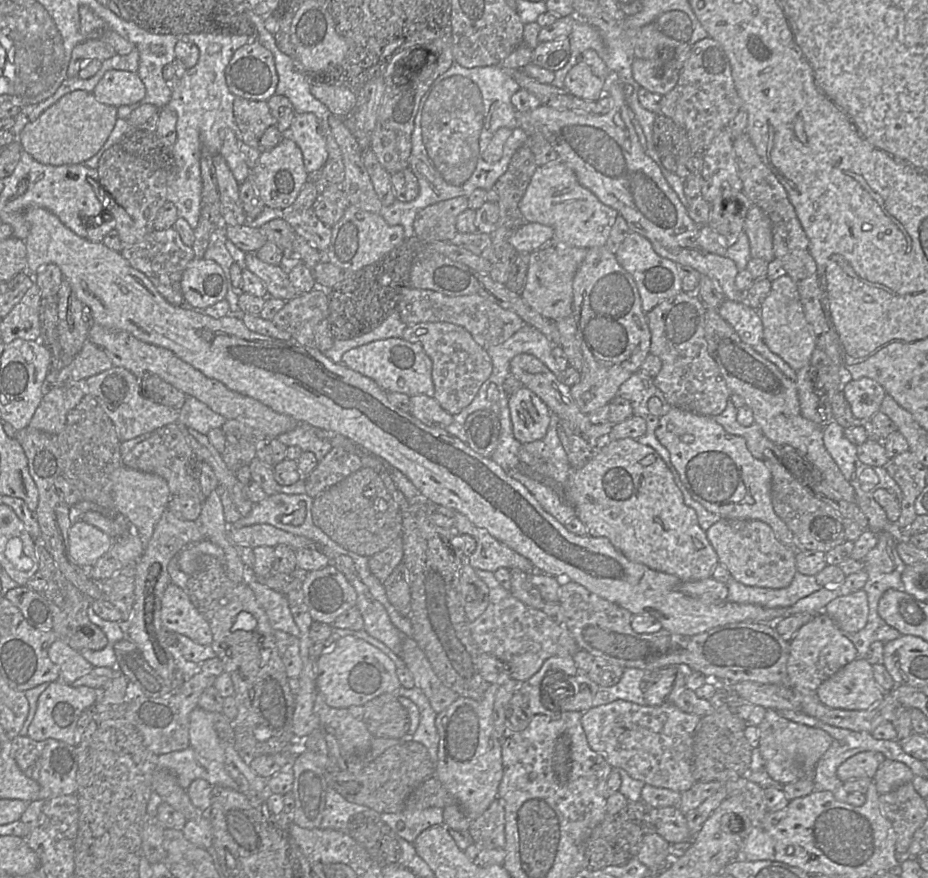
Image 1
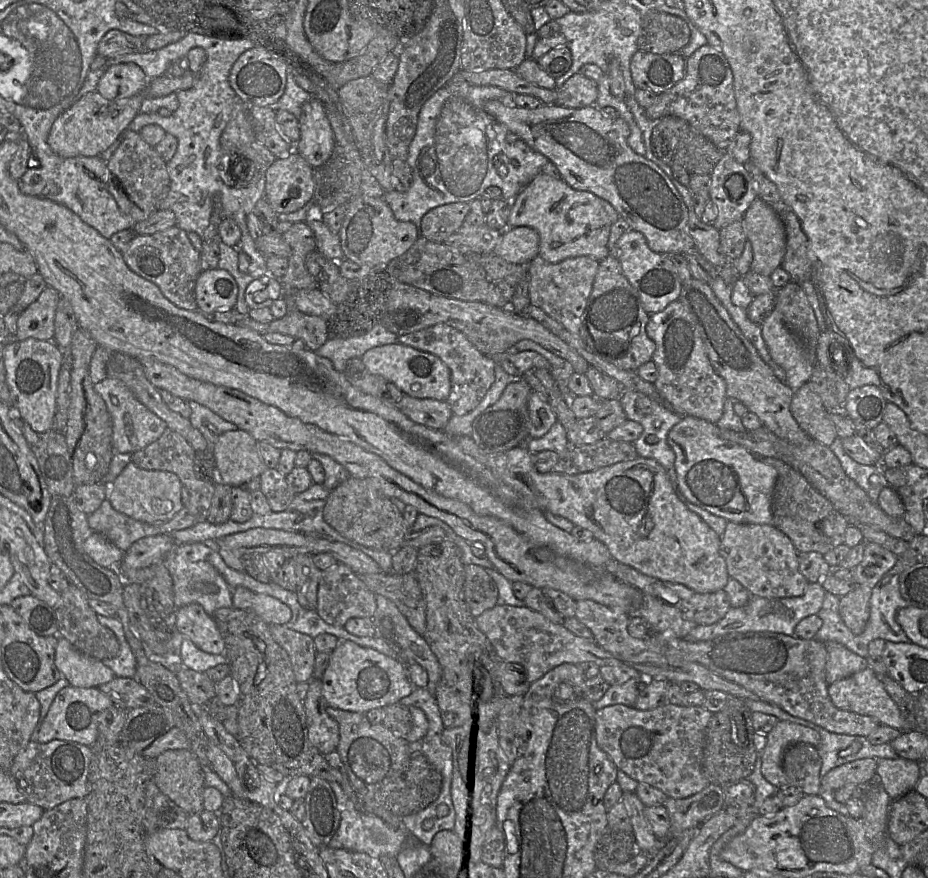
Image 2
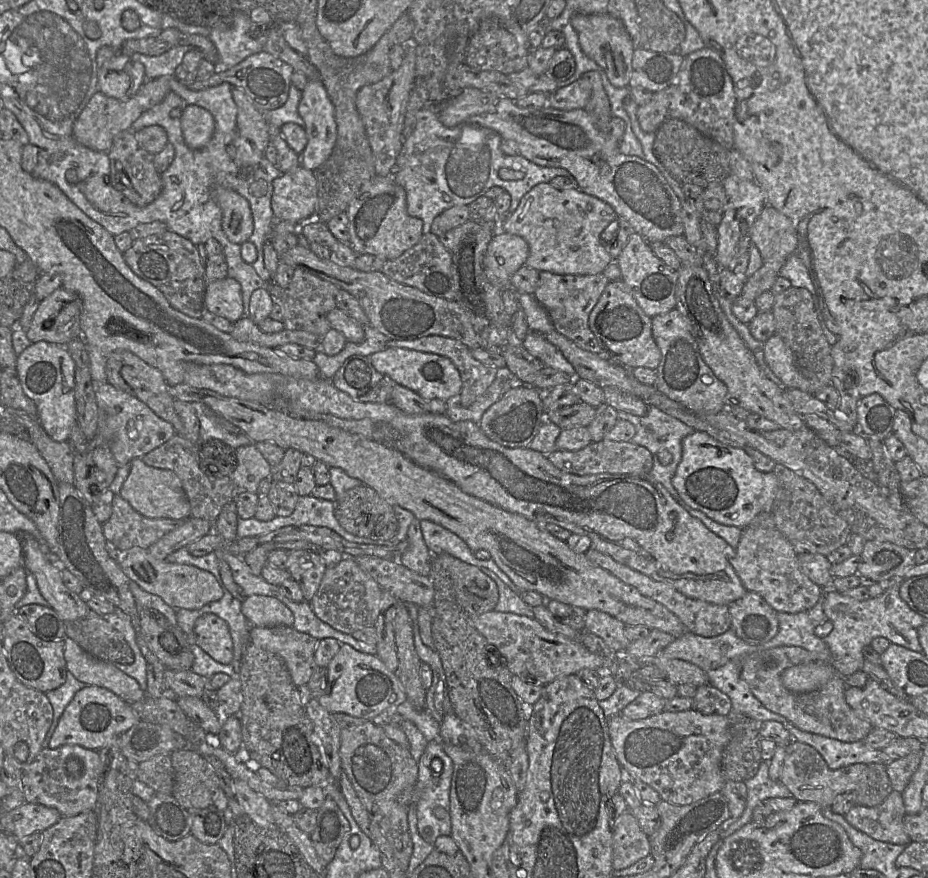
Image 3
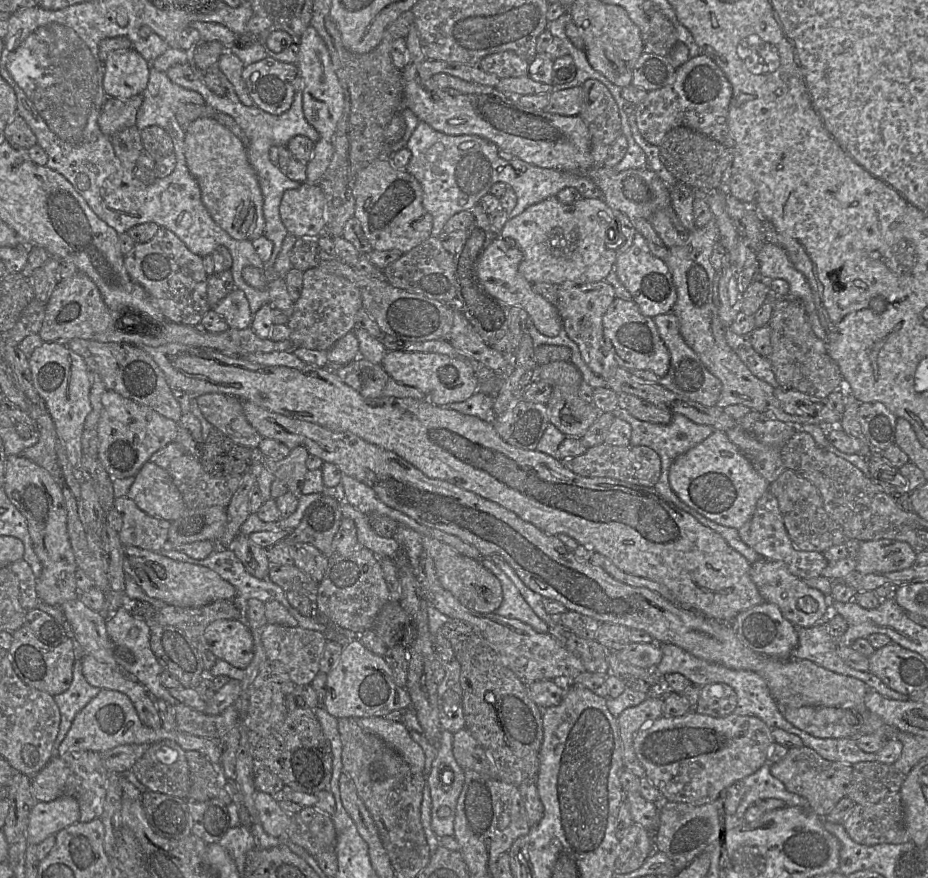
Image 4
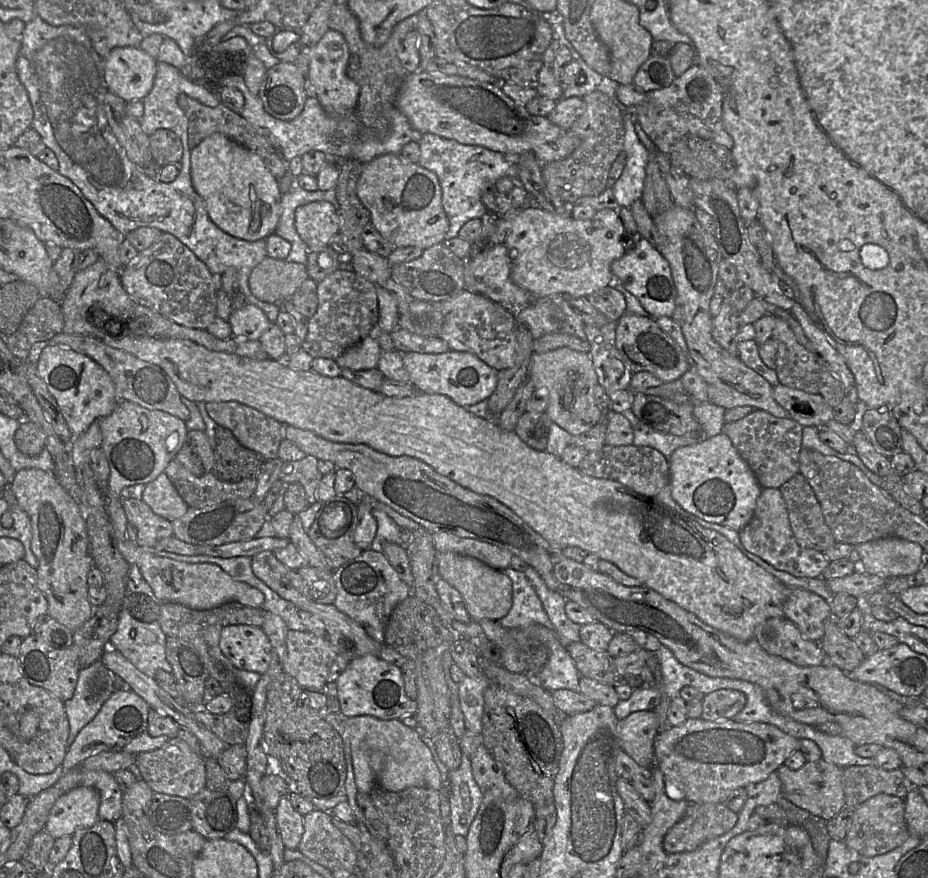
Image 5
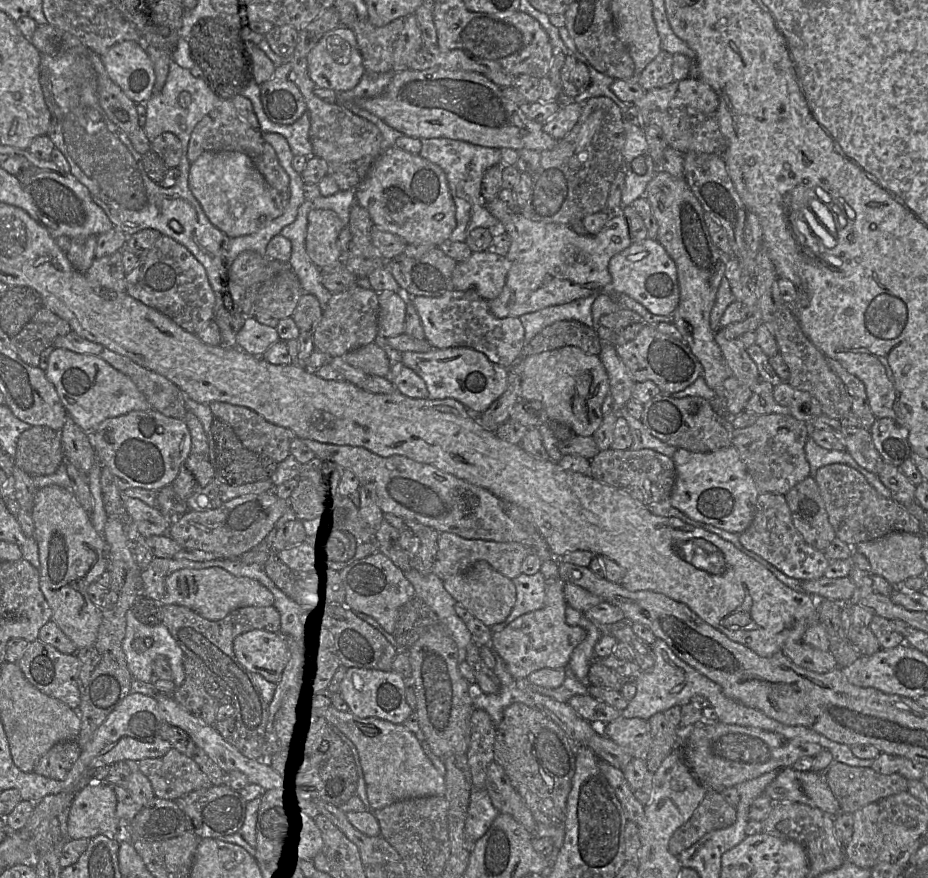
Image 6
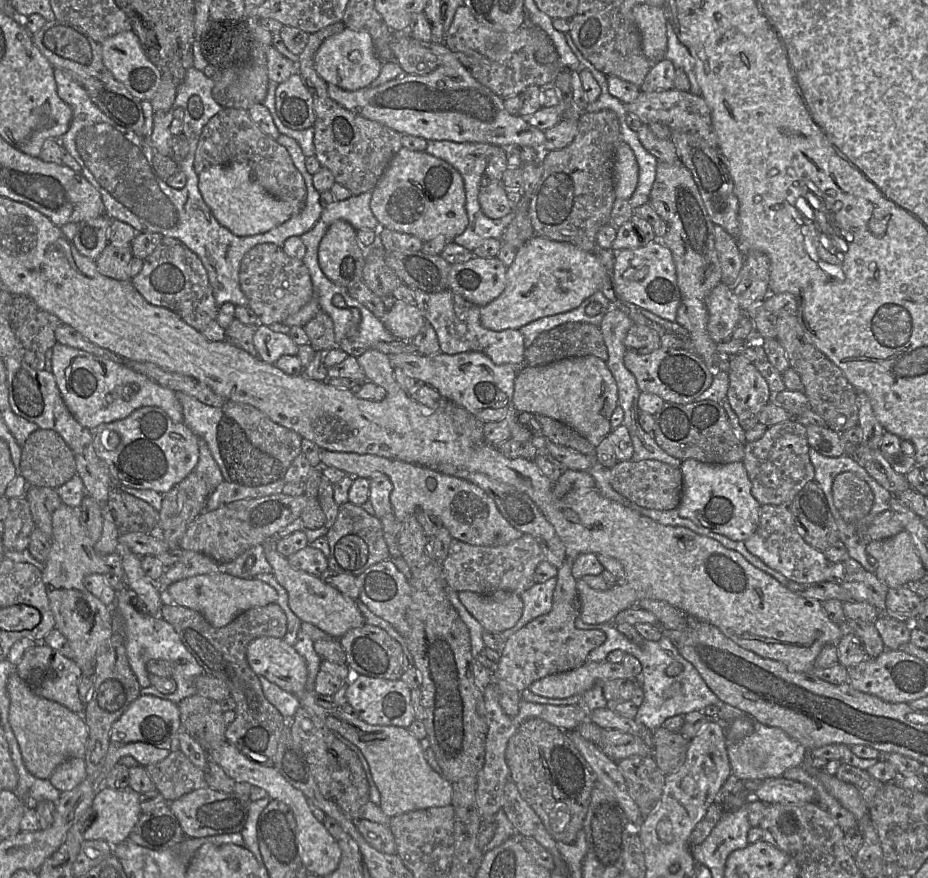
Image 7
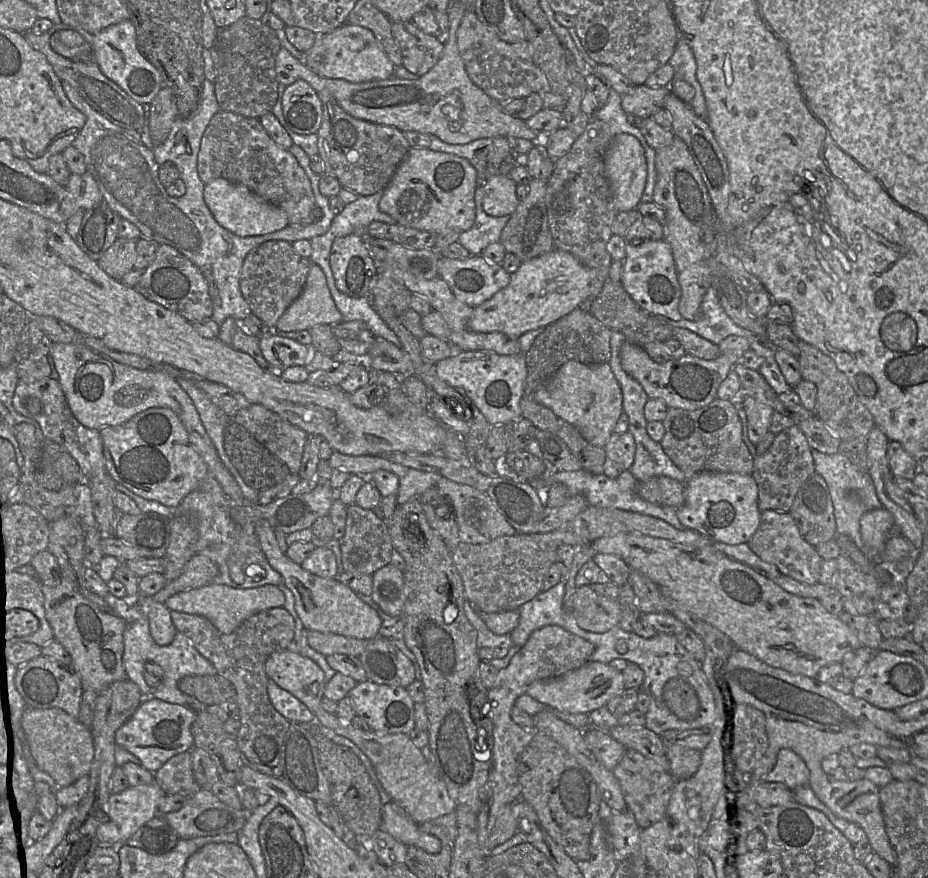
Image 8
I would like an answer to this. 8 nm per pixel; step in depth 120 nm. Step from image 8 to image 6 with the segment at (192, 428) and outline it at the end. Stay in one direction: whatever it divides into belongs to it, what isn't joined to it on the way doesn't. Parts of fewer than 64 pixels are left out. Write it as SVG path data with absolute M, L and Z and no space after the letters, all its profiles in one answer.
M55 347L45 370L47 379L55 386L62 405L75 424L84 432L92 432L107 419L132 411L152 409L135 383L105 360Z

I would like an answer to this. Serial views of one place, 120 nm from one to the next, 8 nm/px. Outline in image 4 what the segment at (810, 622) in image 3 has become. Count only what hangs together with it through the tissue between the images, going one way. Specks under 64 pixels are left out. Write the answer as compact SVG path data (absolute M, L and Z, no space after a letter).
M828 618L811 627L797 628L798 644L792 651L795 659L807 659L839 674L863 681L870 689L881 695L899 701L907 701L909 696L888 687L870 672L862 672L848 666L838 655L836 640L828 632Z

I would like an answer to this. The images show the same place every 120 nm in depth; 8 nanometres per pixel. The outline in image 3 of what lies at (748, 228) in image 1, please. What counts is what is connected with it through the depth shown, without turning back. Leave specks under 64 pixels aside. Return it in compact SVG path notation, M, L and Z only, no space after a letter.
M766 204L750 228L751 245L755 245L762 257L762 266L747 278L740 296L754 301L761 293L771 290L779 271L791 254L797 254L798 238L791 220L775 207Z

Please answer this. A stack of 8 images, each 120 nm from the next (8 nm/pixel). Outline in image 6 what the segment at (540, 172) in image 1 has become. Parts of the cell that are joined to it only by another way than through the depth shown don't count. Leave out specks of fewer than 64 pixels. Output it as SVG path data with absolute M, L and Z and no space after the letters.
M498 197L486 203L486 207L511 239L505 256L505 286L496 298L488 301L490 312L497 318L520 317L548 306L607 292L612 283L608 271L610 259L632 244L621 212L612 213L598 234L580 235L570 225L528 219L519 210L508 208Z

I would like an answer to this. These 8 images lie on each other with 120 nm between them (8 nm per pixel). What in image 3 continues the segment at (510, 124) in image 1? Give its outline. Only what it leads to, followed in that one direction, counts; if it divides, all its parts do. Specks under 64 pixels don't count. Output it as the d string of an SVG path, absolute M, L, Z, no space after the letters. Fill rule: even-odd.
M429 103L417 113L415 127L412 133L404 139L402 147L406 163L404 168L393 175L394 181L405 189L408 214L423 221L423 234L430 232L434 218L444 210L454 206L468 206L478 197L485 195L491 187L501 187L511 196L509 214L512 214L518 207L521 198L535 185L549 183L556 176L572 177L563 168L540 166L520 154L506 155L501 150L503 139L497 132L489 128L475 124L463 124L452 128L444 126L438 118L436 108L434 104ZM501 168L522 171L524 177L520 180L503 180L498 175Z

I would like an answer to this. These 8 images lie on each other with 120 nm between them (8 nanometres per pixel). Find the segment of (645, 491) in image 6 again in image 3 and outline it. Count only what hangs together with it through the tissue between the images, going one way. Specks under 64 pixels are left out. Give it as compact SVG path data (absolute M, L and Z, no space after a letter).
M602 439L598 442L591 442L586 447L576 451L556 449L545 455L558 469L579 476L600 473L648 476L653 467L651 452L644 446L634 444L631 440L624 442Z

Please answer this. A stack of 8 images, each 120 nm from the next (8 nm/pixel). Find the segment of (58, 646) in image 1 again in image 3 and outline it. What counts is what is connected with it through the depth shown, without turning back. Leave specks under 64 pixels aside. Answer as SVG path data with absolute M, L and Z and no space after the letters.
M69 637L64 638L64 658L67 671L87 686L105 688L127 704L140 701L145 695L138 682L113 664L96 659Z

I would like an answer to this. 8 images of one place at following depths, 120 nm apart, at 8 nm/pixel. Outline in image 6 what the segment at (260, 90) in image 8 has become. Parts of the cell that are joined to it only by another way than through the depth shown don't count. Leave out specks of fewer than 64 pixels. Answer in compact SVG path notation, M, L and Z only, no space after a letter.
M227 15L202 18L190 32L188 42L190 56L204 73L204 80L221 100L231 100L253 80L252 58L245 48L245 41L240 36L240 28L232 27L233 22Z

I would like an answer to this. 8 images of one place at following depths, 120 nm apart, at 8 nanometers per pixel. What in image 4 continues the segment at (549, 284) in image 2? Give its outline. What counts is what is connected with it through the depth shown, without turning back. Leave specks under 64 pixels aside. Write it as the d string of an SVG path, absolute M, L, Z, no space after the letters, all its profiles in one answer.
M598 281L573 286L559 286L555 306L562 320L562 327L580 350L585 364L593 373L604 379L611 377L620 367L611 357L603 336L603 315L616 298L613 287L606 281Z

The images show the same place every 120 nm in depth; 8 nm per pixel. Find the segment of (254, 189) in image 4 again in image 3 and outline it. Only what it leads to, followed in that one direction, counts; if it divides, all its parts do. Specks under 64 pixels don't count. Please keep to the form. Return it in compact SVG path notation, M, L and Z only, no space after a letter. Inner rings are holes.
M187 105L180 121L184 141L190 149L201 149L212 138L215 120L206 109L197 105ZM215 188L215 200L222 211L222 229L228 240L242 245L253 233L253 217L249 202L236 191Z

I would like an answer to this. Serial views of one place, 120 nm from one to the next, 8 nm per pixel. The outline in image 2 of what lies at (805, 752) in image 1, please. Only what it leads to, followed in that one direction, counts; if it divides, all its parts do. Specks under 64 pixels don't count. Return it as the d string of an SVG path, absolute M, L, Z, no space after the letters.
M779 720L766 734L766 744L761 752L761 772L772 785L780 788L788 786L783 771L783 757L786 750L796 743L807 743L817 747L820 734L809 727Z

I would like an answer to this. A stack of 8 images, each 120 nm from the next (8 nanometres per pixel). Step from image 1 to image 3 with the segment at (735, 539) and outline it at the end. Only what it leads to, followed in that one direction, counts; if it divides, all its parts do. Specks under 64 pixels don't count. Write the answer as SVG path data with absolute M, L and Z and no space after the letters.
M776 527L743 528L739 543L733 552L732 566L745 589L762 596L777 612L806 611L822 596L823 589L801 571L798 553Z

